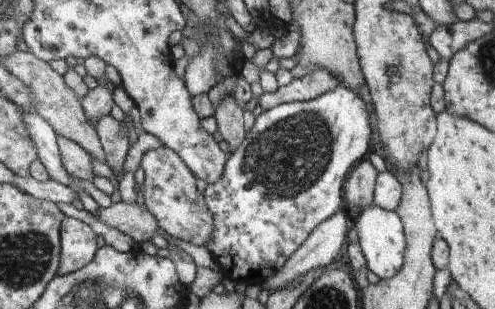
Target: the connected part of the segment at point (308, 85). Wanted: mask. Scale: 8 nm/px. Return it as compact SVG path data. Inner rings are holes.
M315 68L311 74L303 76L303 78L294 78L286 86L281 86L277 92L264 92L257 97L258 110L266 111L281 103L308 101L323 96L325 92L331 92L339 86L339 80L323 70L323 68Z

